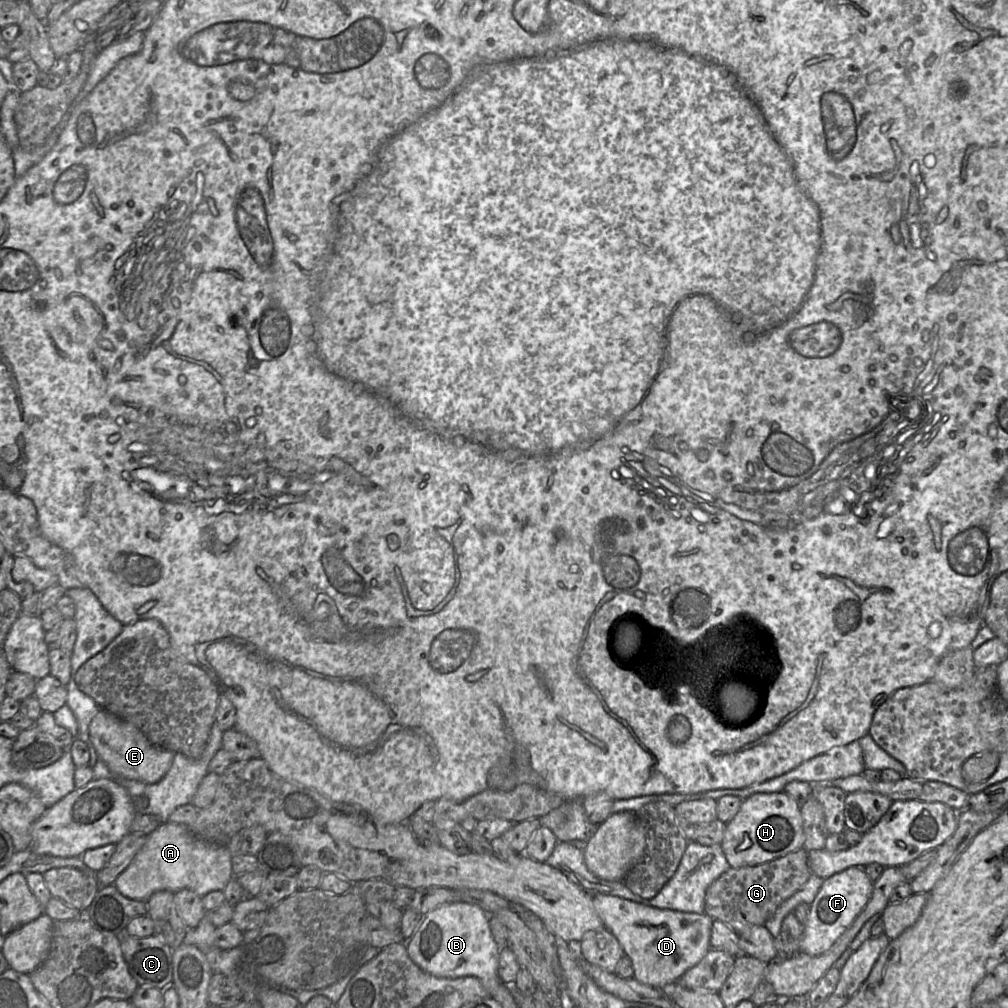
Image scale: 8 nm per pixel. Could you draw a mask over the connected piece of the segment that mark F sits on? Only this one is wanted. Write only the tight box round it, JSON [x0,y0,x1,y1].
[798,867,874,956]

